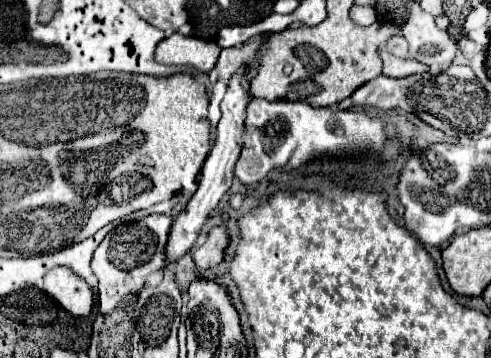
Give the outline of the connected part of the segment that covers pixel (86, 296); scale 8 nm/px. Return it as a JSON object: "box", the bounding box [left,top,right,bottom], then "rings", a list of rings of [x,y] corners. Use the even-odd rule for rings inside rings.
{"box":[43,268,93,318],"rings":[[[69,268],[49,270],[45,276],[43,292],[75,318],[85,318],[91,314],[93,290],[87,286],[85,280],[75,276]]]}

